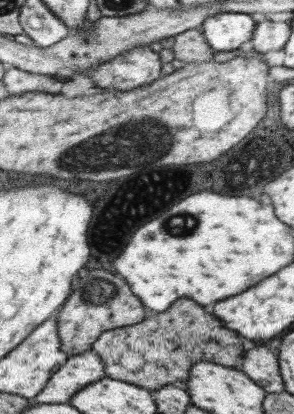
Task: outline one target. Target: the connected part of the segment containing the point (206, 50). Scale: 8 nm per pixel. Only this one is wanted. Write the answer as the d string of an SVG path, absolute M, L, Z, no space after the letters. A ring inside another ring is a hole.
M189 28L173 36L170 48L176 64L211 60L213 49L209 47L198 28Z

